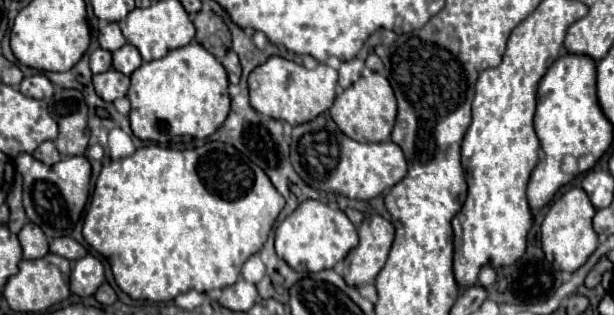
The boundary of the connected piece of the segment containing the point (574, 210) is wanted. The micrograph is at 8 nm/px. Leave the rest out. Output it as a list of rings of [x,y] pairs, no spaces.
[[[574,187],[570,191],[566,191],[556,203],[552,203],[552,207],[542,223],[542,249],[544,249],[546,261],[554,269],[574,273],[594,253],[594,249],[598,247],[598,237],[592,229],[594,213],[596,213],[596,209],[582,187]]]

